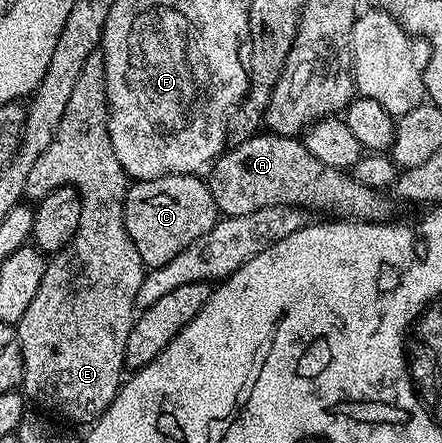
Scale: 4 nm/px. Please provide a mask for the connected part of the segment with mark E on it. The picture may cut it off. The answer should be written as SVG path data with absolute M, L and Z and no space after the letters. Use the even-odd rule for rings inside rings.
M99 50L85 58L85 66L81 66L81 75L74 85L54 138L45 148L45 152L35 160L27 177L24 197L38 202L45 195L65 185L76 188L81 194L80 225L77 226L74 238L50 257L45 278L41 278L41 287L19 319L17 327L20 337L35 336L39 332L39 344L44 348L36 350L35 356L39 360L34 360L31 357L31 344L24 342L21 346L24 357L21 391L34 407L35 404L39 407L36 409L47 414L61 411L66 404L92 404L95 408L67 408L63 412L65 419L83 424L82 426L90 426L101 418L103 409L113 402L125 379L125 346L129 342L129 330L135 325L137 301L145 275L137 246L133 246L133 238L129 238L129 230L125 229L124 200L127 197L129 177L117 160L109 138L105 58ZM31 320L39 320L39 328L31 324ZM54 348L55 356L47 356L47 352Z

